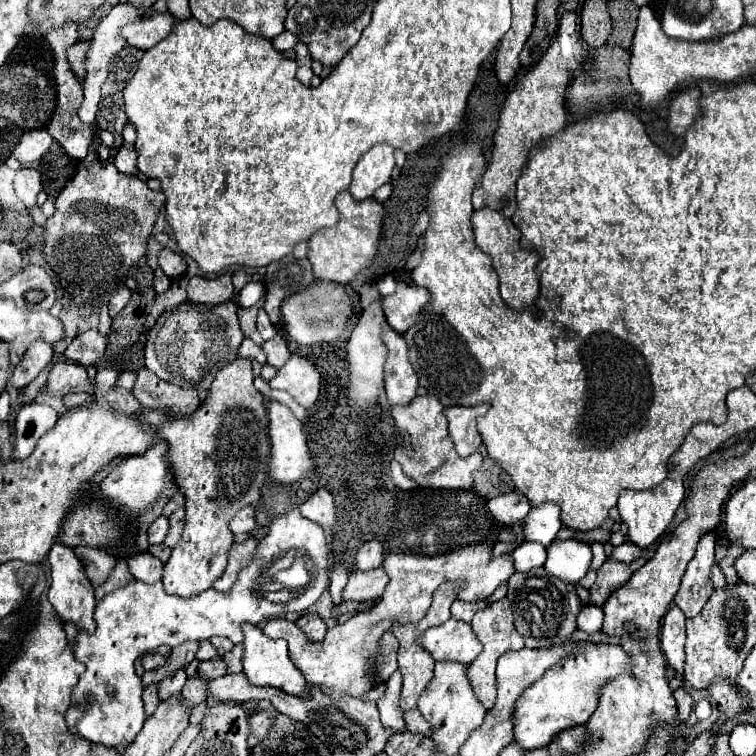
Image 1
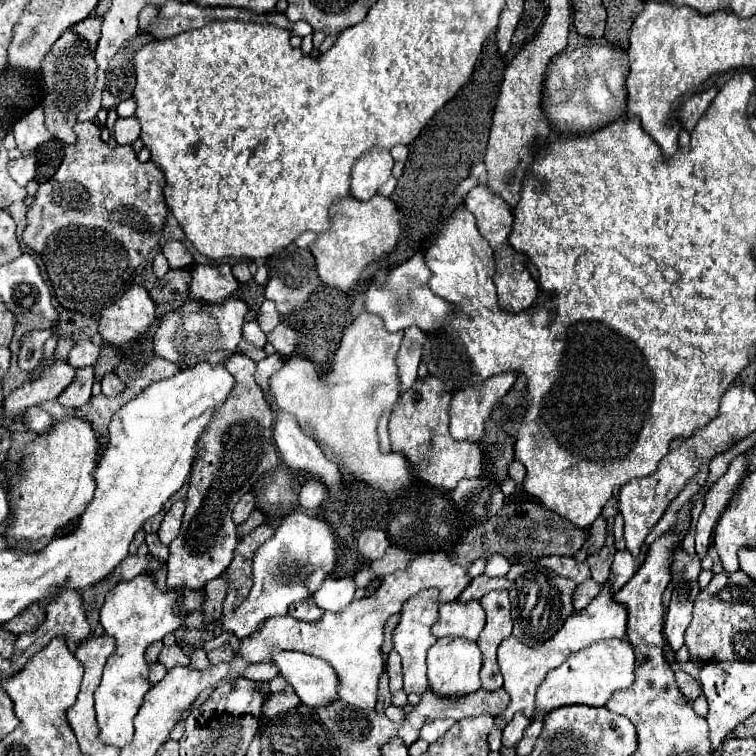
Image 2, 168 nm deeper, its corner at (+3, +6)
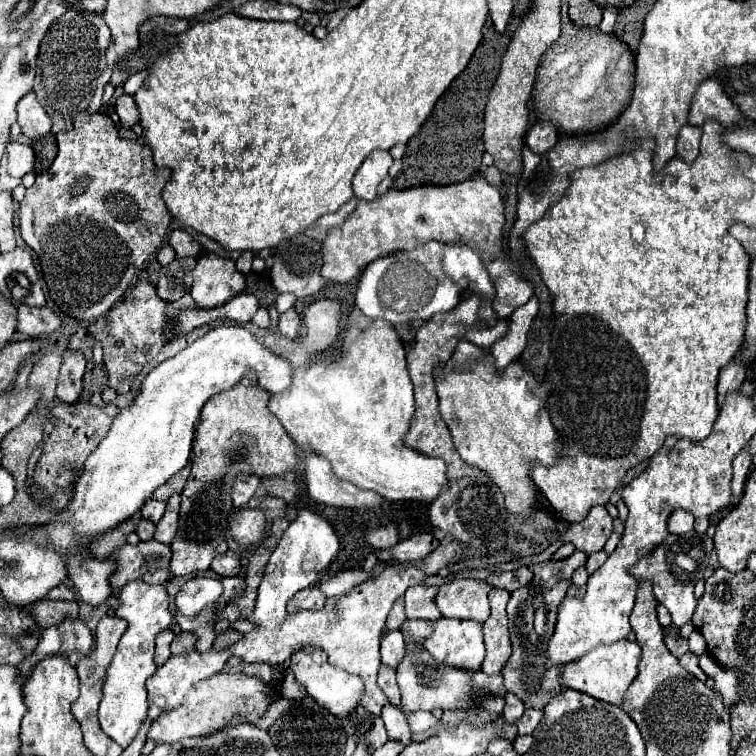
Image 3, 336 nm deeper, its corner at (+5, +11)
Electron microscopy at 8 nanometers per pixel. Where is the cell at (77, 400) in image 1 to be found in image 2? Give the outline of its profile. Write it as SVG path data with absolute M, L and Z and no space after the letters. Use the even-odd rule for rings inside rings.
M92 367L76 369L72 383L66 387L66 391L62 391L62 395L58 395L58 403L68 409L84 407L90 399L92 383L94 383L94 369Z

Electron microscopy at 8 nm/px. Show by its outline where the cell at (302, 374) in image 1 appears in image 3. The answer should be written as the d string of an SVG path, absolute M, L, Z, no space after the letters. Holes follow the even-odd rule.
M372 320L360 336L340 354L340 358L326 358L302 368L294 368L292 386L280 394L270 394L270 412L282 422L284 430L296 444L304 444L326 456L338 478L356 484L362 490L372 490L386 500L434 500L446 486L446 464L440 458L420 454L402 444L404 426L414 414L412 382L406 374L406 352L392 324L386 320Z

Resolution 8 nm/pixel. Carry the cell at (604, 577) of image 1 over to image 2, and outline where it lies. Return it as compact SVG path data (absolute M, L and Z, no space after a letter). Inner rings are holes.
M604 547L596 555L588 557L588 565L592 569L592 579L596 583L606 583L606 579L610 575L614 553L616 553L616 547Z

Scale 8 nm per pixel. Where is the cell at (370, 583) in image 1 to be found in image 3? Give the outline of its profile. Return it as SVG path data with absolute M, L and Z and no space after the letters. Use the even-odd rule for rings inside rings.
M414 534L406 540L396 542L390 548L390 552L394 562L414 562L414 560L424 560L436 546L438 540L432 534Z

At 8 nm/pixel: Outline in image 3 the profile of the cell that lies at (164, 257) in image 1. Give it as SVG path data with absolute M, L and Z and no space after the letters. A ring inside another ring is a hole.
M174 230L170 234L168 244L174 248L178 258L186 258L186 256L194 256L196 258L200 254L200 244L184 230Z

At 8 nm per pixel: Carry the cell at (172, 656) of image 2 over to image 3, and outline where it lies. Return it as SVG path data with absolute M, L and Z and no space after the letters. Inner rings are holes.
M180 632L174 638L174 642L170 644L170 650L172 650L172 654L186 654L186 652L194 650L194 636L188 632Z

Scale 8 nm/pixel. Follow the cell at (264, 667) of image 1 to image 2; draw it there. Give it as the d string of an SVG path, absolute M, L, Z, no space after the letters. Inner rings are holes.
M278 651L274 663L308 707L324 707L338 699L338 675L322 659L302 651Z

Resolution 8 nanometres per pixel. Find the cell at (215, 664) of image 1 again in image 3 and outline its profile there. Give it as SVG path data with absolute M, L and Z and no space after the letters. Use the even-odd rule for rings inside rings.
M226 630L226 632L222 632L222 634L216 636L216 640L214 640L214 650L224 650L224 648L232 646L234 642L238 642L240 638L242 638L242 634L238 634L238 632L234 632L234 630Z

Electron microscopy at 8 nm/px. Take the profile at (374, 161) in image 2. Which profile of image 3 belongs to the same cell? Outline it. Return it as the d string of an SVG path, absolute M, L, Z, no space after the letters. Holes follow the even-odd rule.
M374 150L358 168L352 188L356 198L374 200L378 184L388 176L388 168L392 166L392 156L386 150Z

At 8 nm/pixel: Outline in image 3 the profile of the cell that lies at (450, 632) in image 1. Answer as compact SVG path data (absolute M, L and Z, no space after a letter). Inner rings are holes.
M456 578L440 586L440 592L436 596L436 606L442 612L442 618L484 622L490 614L488 590L490 584L486 582Z

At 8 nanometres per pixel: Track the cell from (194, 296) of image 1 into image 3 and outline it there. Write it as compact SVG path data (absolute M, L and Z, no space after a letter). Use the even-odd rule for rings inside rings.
M206 254L198 258L194 268L194 284L190 294L198 308L216 308L226 304L244 290L244 276L230 258Z

